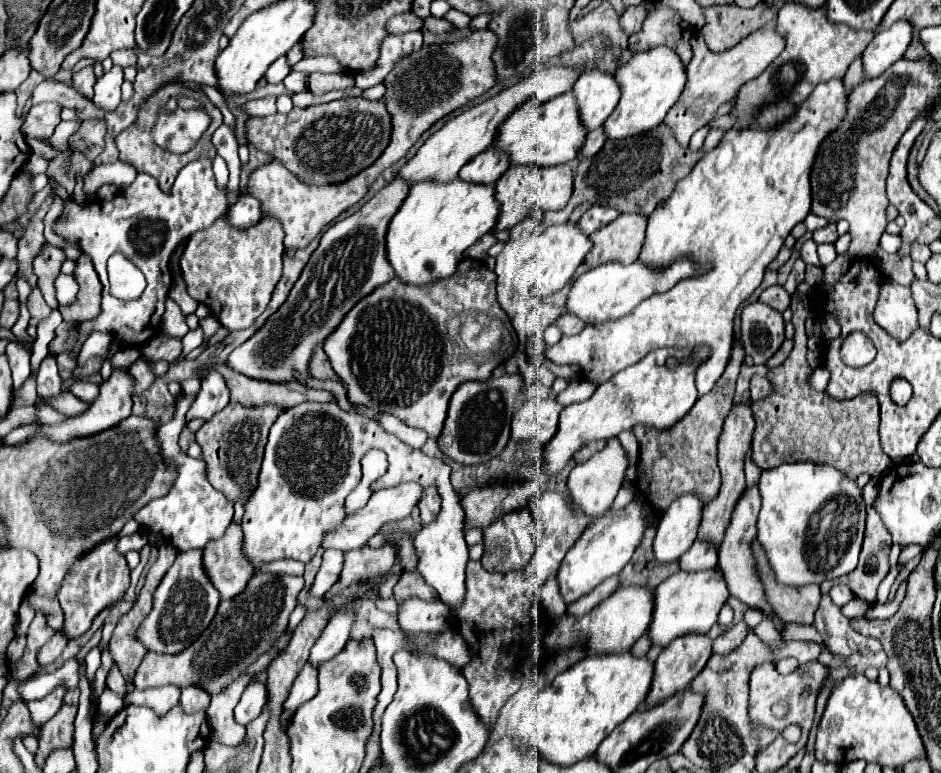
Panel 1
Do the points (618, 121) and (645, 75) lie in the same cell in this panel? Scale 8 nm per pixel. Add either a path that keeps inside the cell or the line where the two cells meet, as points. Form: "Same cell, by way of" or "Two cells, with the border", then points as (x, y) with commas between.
Same cell, by way of (619, 121), (633, 92)

